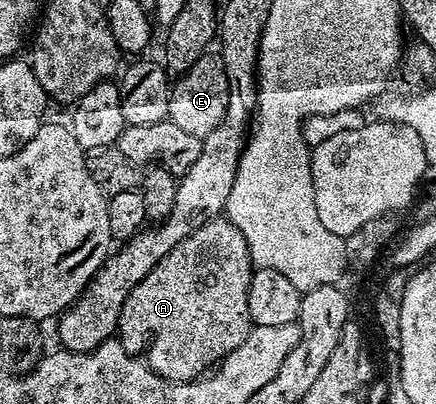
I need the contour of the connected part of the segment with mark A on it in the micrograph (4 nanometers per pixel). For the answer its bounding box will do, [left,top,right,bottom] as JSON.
[118,216,254,382]

